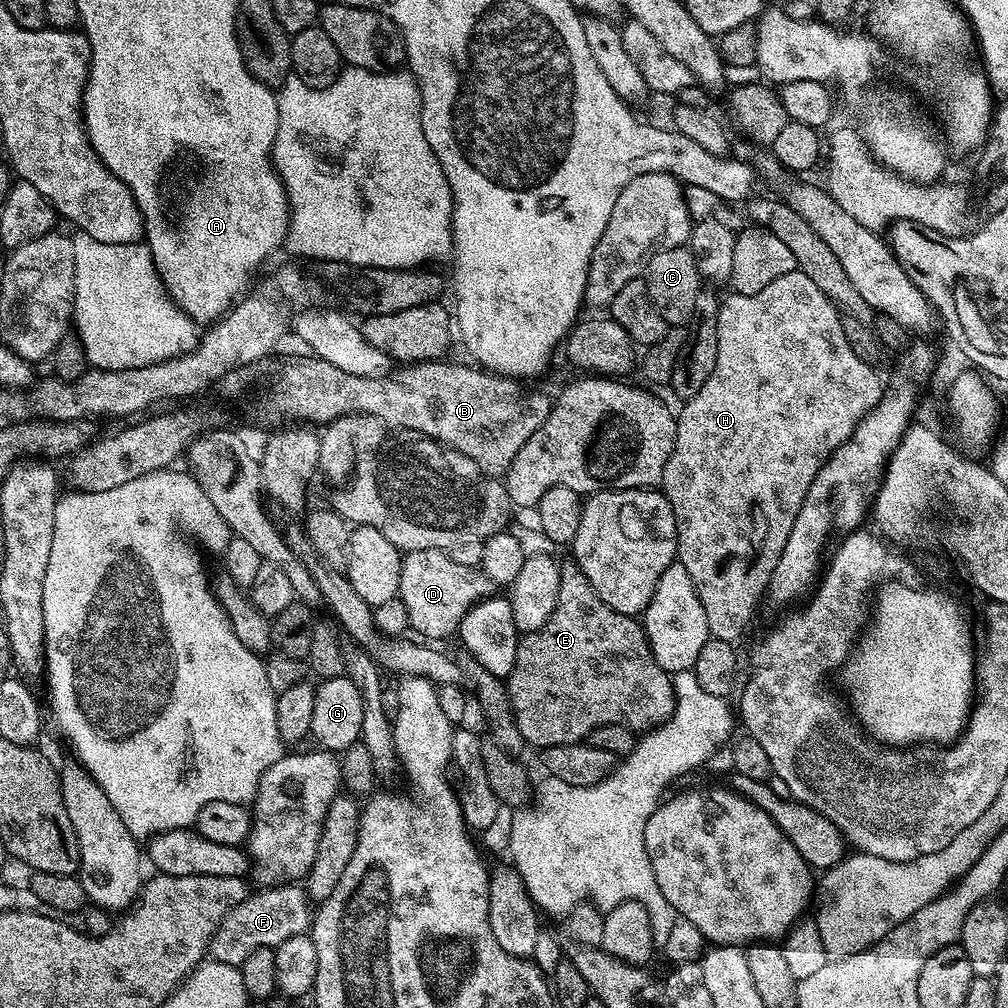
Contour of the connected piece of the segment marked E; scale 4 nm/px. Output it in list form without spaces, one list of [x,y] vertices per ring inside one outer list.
[[[568,562],[560,569],[560,589],[558,590],[558,602],[554,606],[554,614],[546,623],[533,632],[525,632],[519,637],[516,645],[516,657],[514,658],[514,670],[506,677],[506,685],[509,694],[509,702],[512,704],[513,717],[516,719],[518,730],[521,731],[522,738],[529,744],[537,744],[540,750],[554,746],[557,742],[580,742],[591,737],[592,729],[600,724],[625,724],[633,730],[651,730],[659,724],[665,724],[676,708],[676,691],[672,685],[673,677],[654,658],[654,654],[648,645],[648,639],[644,633],[644,625],[635,616],[618,614],[618,610],[610,610],[602,598],[590,586],[586,574],[582,574],[575,562]]]

